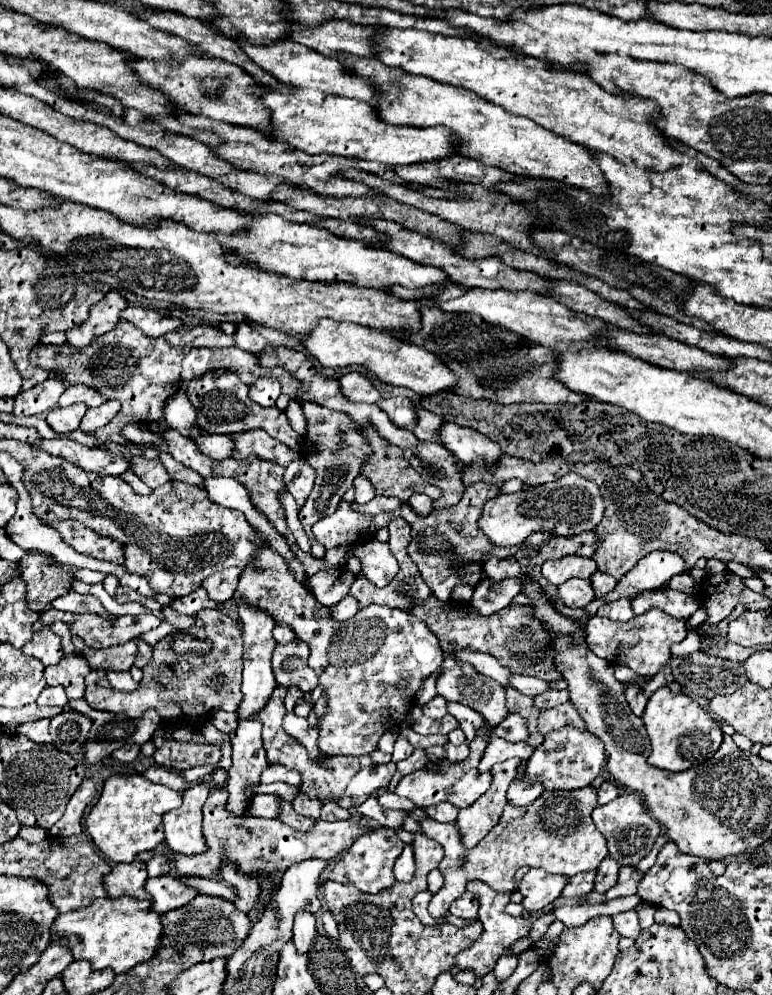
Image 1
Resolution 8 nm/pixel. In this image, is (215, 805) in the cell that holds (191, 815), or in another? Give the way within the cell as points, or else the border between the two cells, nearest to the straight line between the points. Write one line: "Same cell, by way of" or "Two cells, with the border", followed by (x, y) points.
Two cells, with the border (165, 843), (171, 851), (180, 854), (196, 855), (207, 850), (205, 838), (202, 834), (203, 807), (209, 798), (212, 786)

